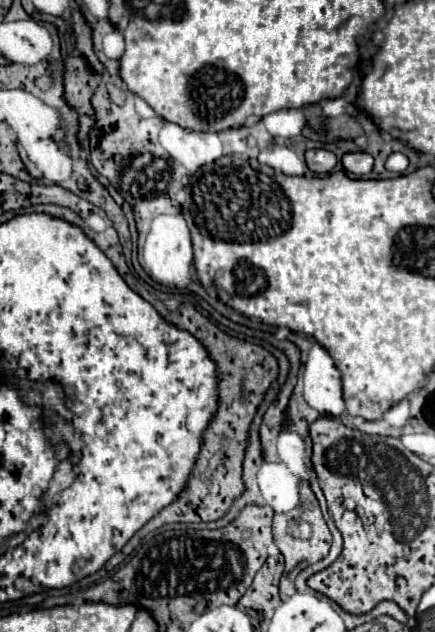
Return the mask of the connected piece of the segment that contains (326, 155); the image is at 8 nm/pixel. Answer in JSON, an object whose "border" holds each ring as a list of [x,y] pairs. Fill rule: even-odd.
{"border":[[[309,149],[309,157],[305,157],[307,167],[317,175],[327,175],[337,165],[337,157],[327,149]]]}

